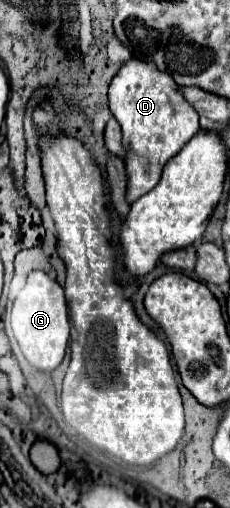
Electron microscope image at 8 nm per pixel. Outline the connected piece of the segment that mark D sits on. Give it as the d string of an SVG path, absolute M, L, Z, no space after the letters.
M130 57L122 63L120 71L110 83L108 101L112 115L122 127L122 143L128 149L126 173L128 173L128 201L136 201L148 193L162 175L162 167L172 159L200 129L198 113L182 97L180 87L168 73L156 69L146 61Z

